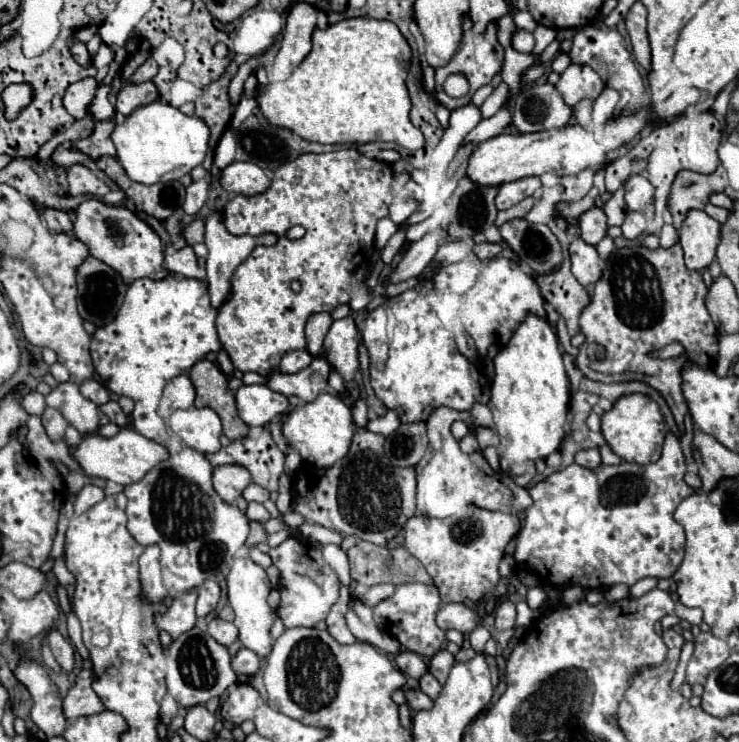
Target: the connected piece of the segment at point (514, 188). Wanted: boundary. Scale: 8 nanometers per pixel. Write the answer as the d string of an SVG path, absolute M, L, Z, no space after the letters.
M525 177L519 181L505 183L499 187L495 205L497 205L497 209L509 209L509 207L517 205L519 201L523 201L525 197L531 197L539 187L541 187L539 177Z

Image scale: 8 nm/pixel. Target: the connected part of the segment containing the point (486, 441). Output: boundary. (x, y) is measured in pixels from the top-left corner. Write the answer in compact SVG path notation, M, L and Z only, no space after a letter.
M481 427L481 429L475 429L475 435L479 435L479 447L481 449L487 447L487 445L499 445L499 437L497 437L497 433L493 429Z

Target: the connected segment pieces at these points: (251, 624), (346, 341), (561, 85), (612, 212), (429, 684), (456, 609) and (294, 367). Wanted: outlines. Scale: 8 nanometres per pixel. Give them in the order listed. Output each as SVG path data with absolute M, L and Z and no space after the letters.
M249 557L237 559L227 575L227 589L229 589L229 605L235 611L235 627L239 629L239 641L243 647L255 651L261 659L265 659L271 653L273 639L271 639L271 627L275 621L275 611L269 607L267 597L271 593L271 583L267 579L267 573L263 567L255 565Z
M345 317L345 319L333 321L329 333L325 335L323 349L331 367L337 369L337 373L345 381L351 381L355 377L355 371L359 369L357 347L359 347L359 331L353 319Z
M573 63L561 73L561 79L555 89L561 93L563 101L569 107L575 107L581 99L597 99L605 85L591 67Z
M623 187L621 189L617 189L615 193L613 193L613 197L605 203L605 215L607 215L607 223L609 225L621 225L623 223L623 219L625 219L625 201L623 201Z
M425 673L425 675L419 679L419 685L421 685L421 691L427 693L433 701L437 699L437 693L441 693L441 685L439 685L439 681L437 681L431 673Z
M447 603L437 613L437 625L447 629L457 629L461 633L471 633L481 623L481 617L475 609L465 607L463 603Z
M291 351L281 359L281 373L297 373L301 369L305 369L305 365L309 365L309 361L313 361L313 357L307 351Z

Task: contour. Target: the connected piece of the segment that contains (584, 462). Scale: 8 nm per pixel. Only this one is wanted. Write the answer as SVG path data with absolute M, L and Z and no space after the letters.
M585 449L575 455L575 463L587 469L597 469L601 465L601 455L599 449Z

